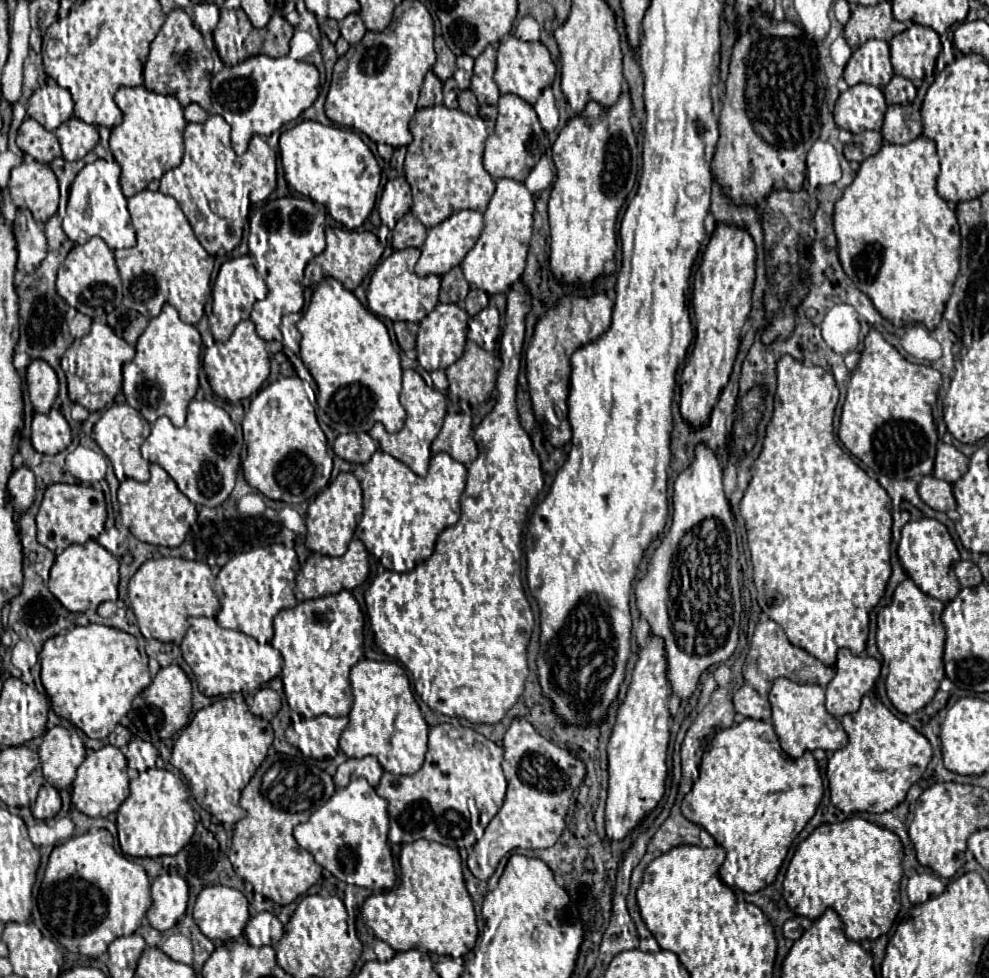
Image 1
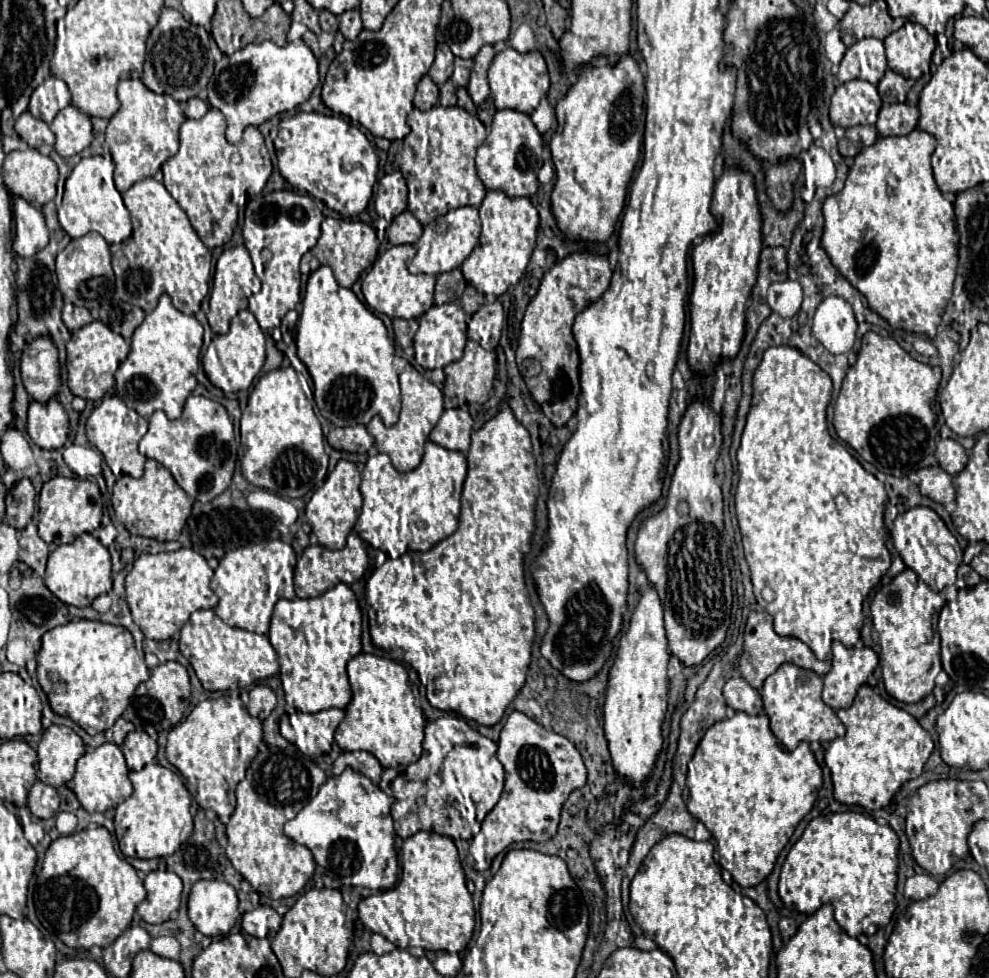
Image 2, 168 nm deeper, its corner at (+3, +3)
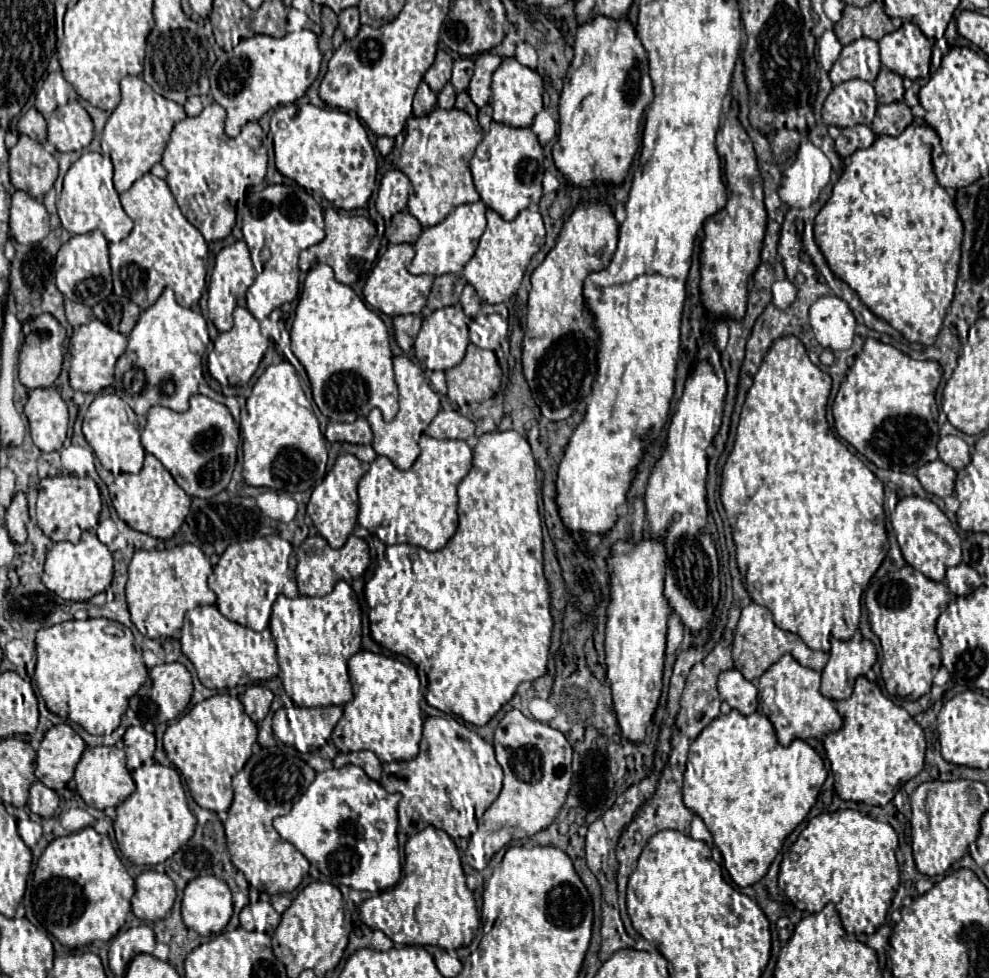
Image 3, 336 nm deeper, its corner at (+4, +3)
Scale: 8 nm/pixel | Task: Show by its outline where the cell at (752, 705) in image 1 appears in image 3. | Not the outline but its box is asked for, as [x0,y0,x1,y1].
[717,668,759,714]

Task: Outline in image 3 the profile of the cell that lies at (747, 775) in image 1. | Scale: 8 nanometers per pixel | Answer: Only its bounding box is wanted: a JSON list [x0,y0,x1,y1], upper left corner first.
[683,710,827,888]

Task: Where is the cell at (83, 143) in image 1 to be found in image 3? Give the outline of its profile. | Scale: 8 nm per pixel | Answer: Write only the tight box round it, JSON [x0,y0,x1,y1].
[47,102,93,152]

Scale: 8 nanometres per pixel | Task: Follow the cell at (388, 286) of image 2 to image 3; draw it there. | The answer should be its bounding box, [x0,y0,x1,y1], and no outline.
[363,244,433,318]

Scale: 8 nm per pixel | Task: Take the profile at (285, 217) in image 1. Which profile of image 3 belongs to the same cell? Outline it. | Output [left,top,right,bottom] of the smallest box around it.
[243,184,323,322]

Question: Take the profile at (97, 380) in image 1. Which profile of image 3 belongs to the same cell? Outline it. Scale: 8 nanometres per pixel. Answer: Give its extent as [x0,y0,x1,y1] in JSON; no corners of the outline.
[69,320,127,392]

